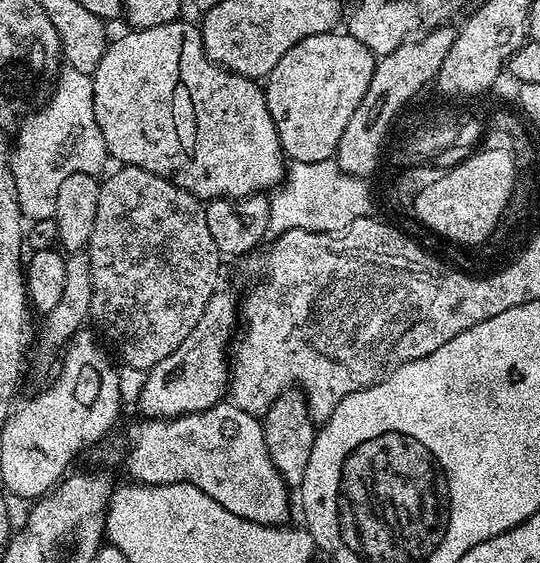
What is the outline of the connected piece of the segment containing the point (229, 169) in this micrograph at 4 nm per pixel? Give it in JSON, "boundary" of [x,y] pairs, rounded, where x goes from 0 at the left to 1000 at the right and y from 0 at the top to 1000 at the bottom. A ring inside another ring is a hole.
{"boundary":[[[328,34],[276,52],[237,55],[231,66],[222,66],[206,75],[198,91],[189,98],[176,130],[169,131],[174,155],[174,204],[181,211],[181,226],[189,233],[189,247],[200,263],[202,281],[230,297],[269,300],[309,321],[322,323],[333,336],[356,343],[372,353],[435,353],[439,350],[465,350],[469,343],[504,339],[526,320],[530,281],[526,266],[519,263],[515,233],[507,226],[507,211],[500,211],[496,185],[489,174],[487,156],[469,139],[450,137],[413,123],[385,101],[378,87],[378,69],[369,50],[343,34]]]}

